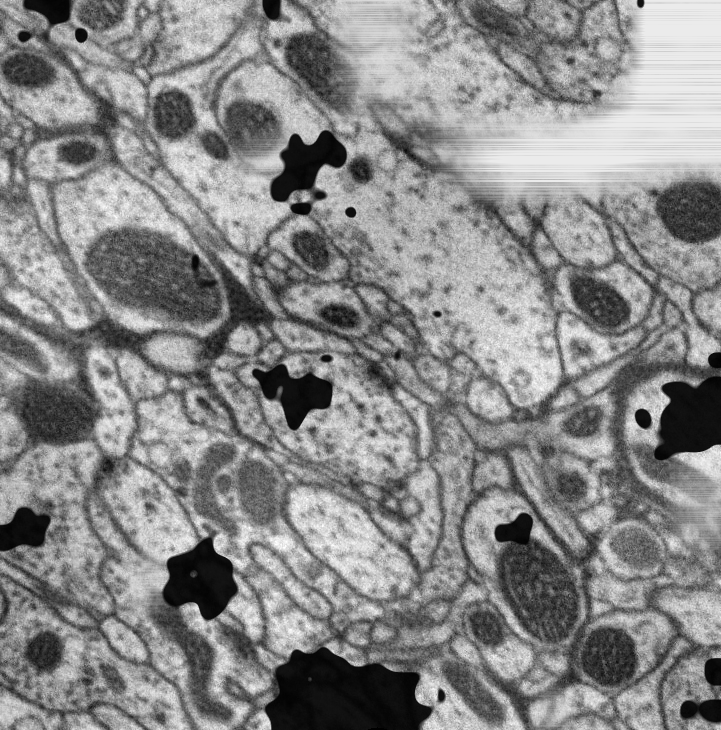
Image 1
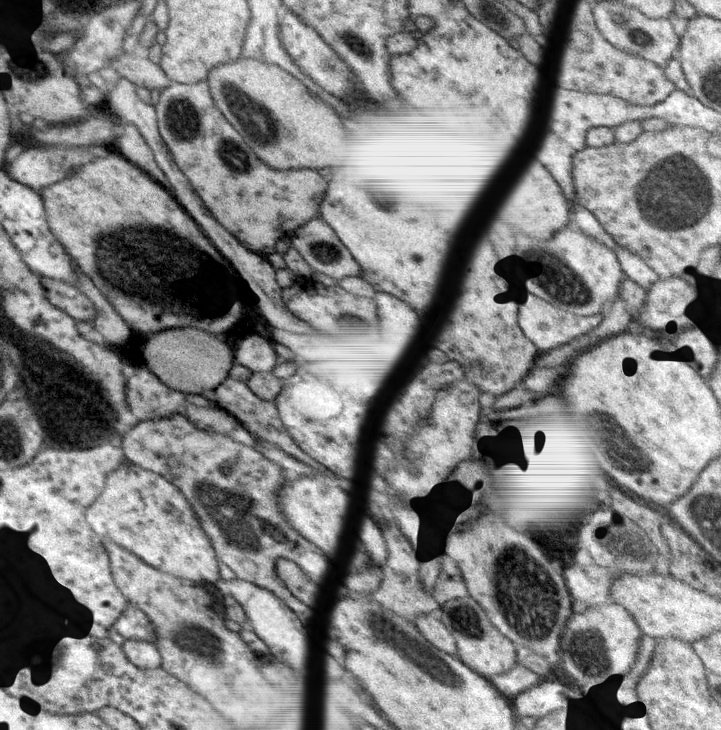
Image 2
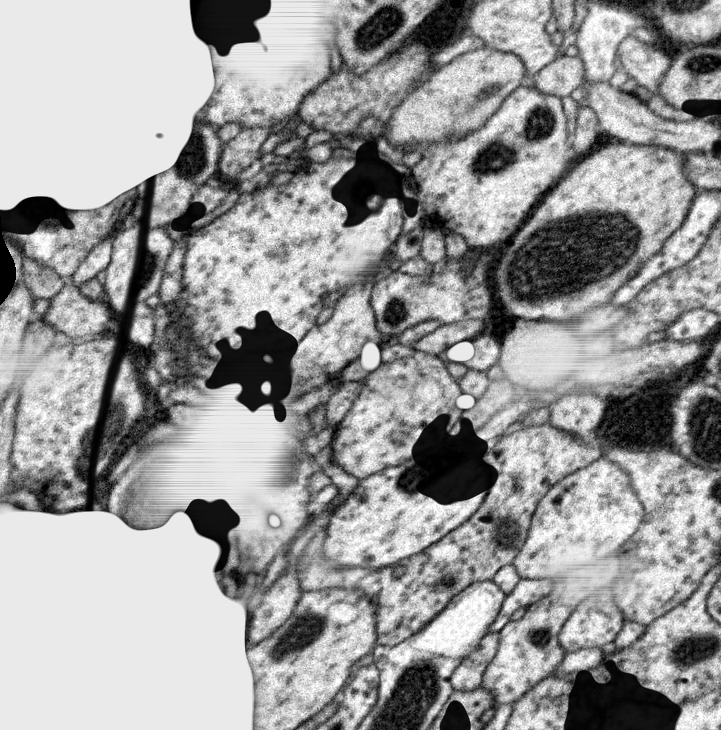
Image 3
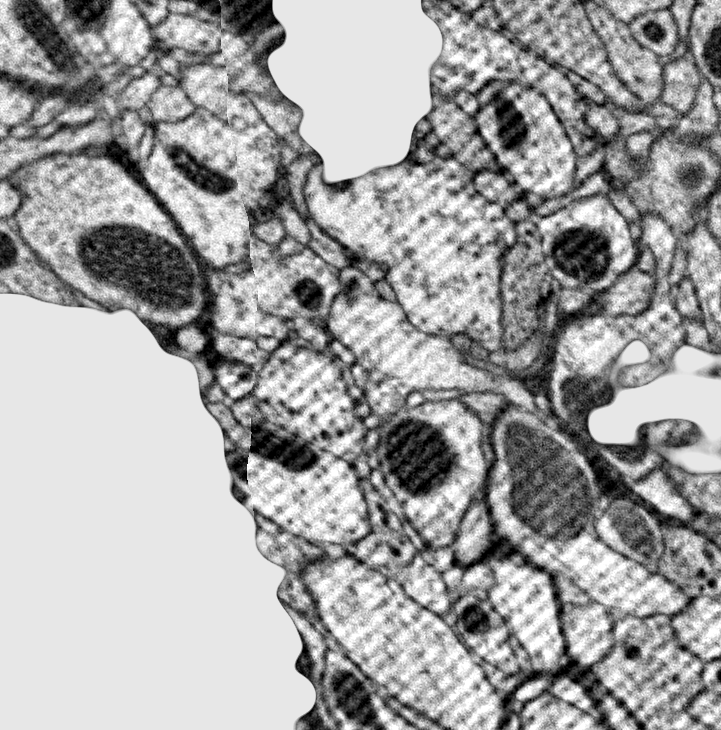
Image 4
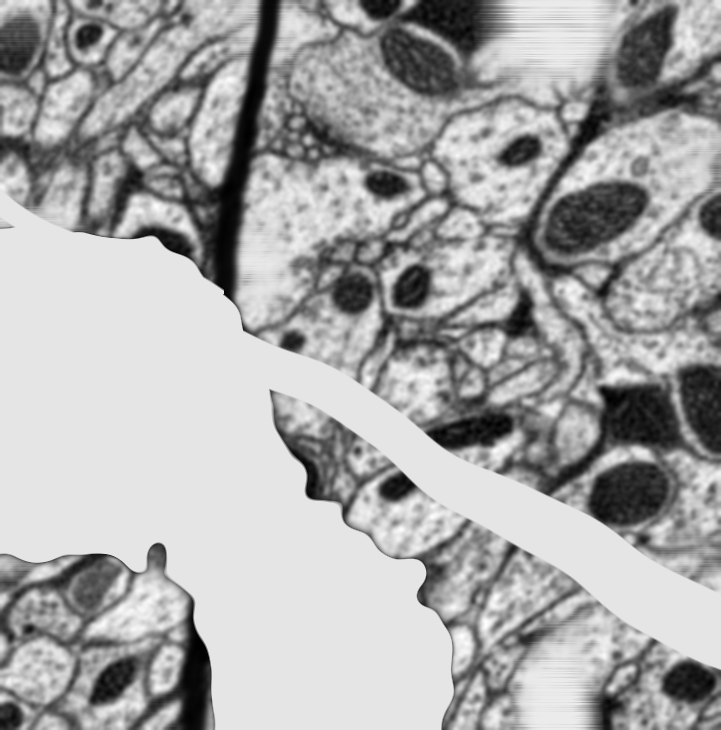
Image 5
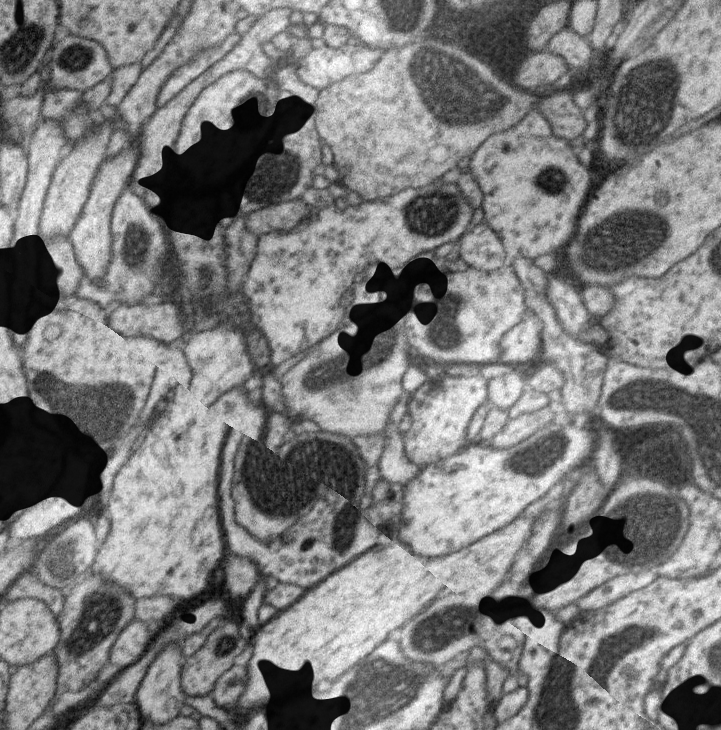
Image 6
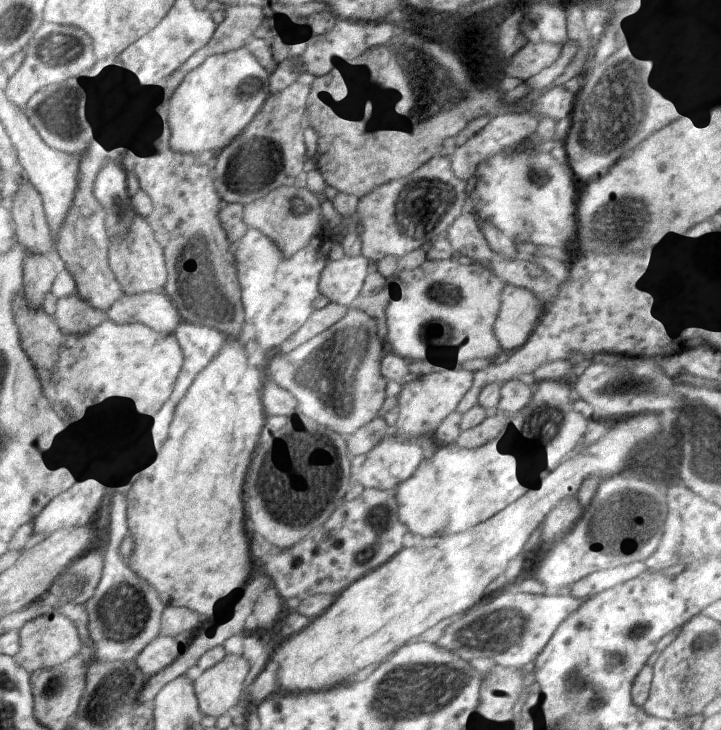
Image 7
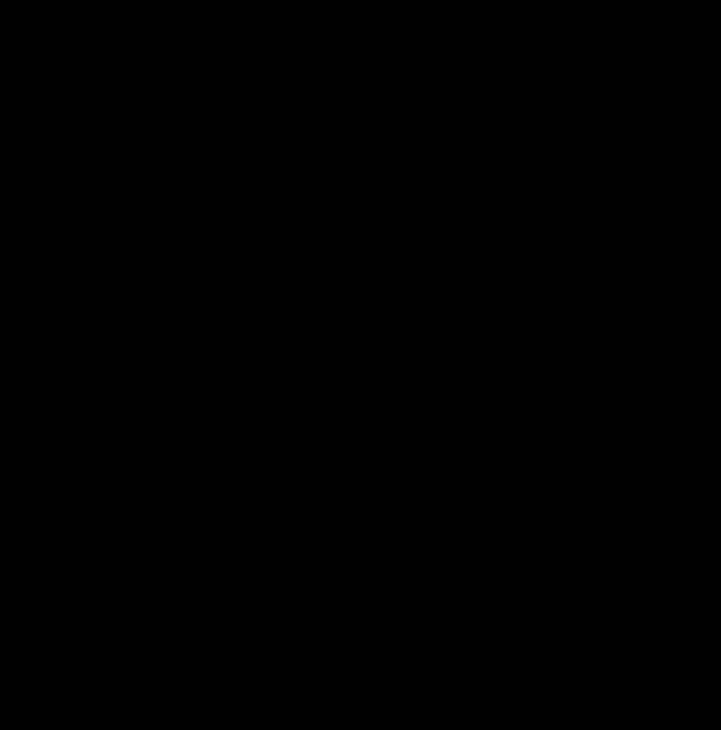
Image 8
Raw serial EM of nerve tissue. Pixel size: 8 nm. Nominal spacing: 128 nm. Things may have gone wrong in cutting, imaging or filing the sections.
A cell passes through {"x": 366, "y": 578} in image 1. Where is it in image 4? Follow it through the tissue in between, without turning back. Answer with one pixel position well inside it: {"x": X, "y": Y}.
{"x": 316, "y": 495}

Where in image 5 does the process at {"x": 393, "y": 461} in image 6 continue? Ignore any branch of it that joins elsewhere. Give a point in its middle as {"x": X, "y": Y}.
{"x": 368, "y": 373}

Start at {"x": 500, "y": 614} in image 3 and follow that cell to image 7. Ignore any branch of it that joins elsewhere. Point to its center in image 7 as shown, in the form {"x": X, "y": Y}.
{"x": 598, "y": 581}

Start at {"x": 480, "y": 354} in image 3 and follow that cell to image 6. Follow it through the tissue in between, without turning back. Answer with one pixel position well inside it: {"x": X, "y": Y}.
{"x": 501, "y": 392}

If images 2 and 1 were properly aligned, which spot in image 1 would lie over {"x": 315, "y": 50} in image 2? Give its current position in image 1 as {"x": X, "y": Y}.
{"x": 301, "y": 45}

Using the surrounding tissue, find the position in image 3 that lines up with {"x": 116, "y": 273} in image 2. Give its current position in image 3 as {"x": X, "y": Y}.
{"x": 610, "y": 268}

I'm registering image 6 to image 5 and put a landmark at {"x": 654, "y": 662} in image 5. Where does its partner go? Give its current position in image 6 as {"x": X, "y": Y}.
{"x": 694, "y": 642}

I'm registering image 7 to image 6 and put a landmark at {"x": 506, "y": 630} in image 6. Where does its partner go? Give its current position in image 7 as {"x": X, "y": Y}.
{"x": 522, "y": 641}

